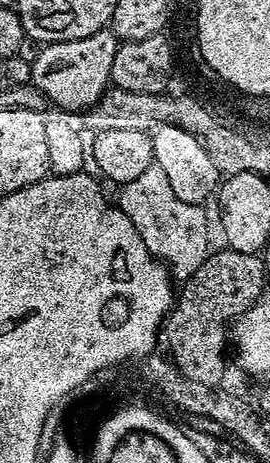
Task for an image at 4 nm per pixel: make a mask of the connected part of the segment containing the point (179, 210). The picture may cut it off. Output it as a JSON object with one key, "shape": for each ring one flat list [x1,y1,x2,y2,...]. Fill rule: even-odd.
{"shape":[[155,163,134,181,121,184,119,191,117,207,130,218,153,258,166,264,175,278,187,279,196,273,208,258,211,248,204,209,197,204,178,201,170,188,168,176]]}

